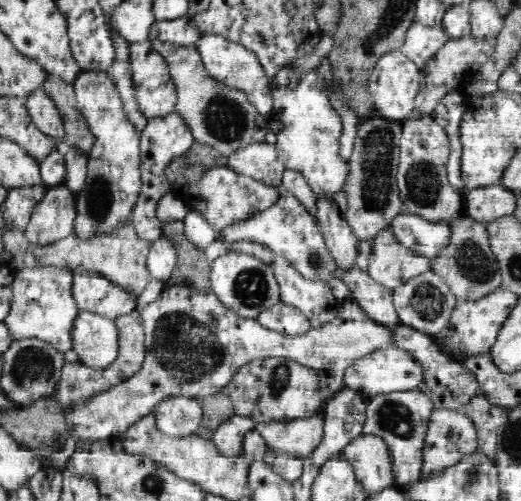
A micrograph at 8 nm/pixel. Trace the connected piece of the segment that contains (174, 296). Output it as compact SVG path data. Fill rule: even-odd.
M166 283L160 296L153 303L143 308L139 319L144 326L145 359L141 368L130 379L119 383L109 390L97 391L93 395L79 396L62 405L62 417L65 419L65 437L74 441L77 448L87 443L105 441L113 435L121 434L131 423L141 416L151 414L158 401L167 395L183 395L199 400L211 398L212 395L226 392L229 383L246 363L263 358L285 358L295 362L306 370L313 371L318 379L318 394L325 403L333 399L337 393L344 390L343 373L350 361L357 357L368 355L379 349L388 349L390 335L387 329L375 324L366 314L361 305L347 297L343 303L341 317L335 323L320 325L315 331L305 335L287 336L264 329L255 318L240 317L235 311L227 308L215 290L209 287L207 293L194 287Z

